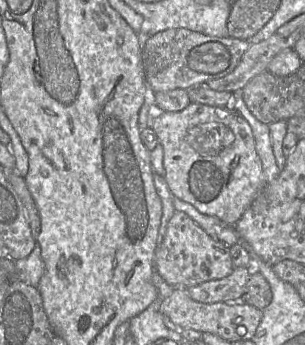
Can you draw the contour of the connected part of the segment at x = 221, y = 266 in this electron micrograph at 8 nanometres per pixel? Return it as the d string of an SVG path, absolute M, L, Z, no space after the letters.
M175 211L167 225L162 242L157 246L154 269L175 289L188 289L201 283L230 275L234 269L230 247L201 228L192 218Z

